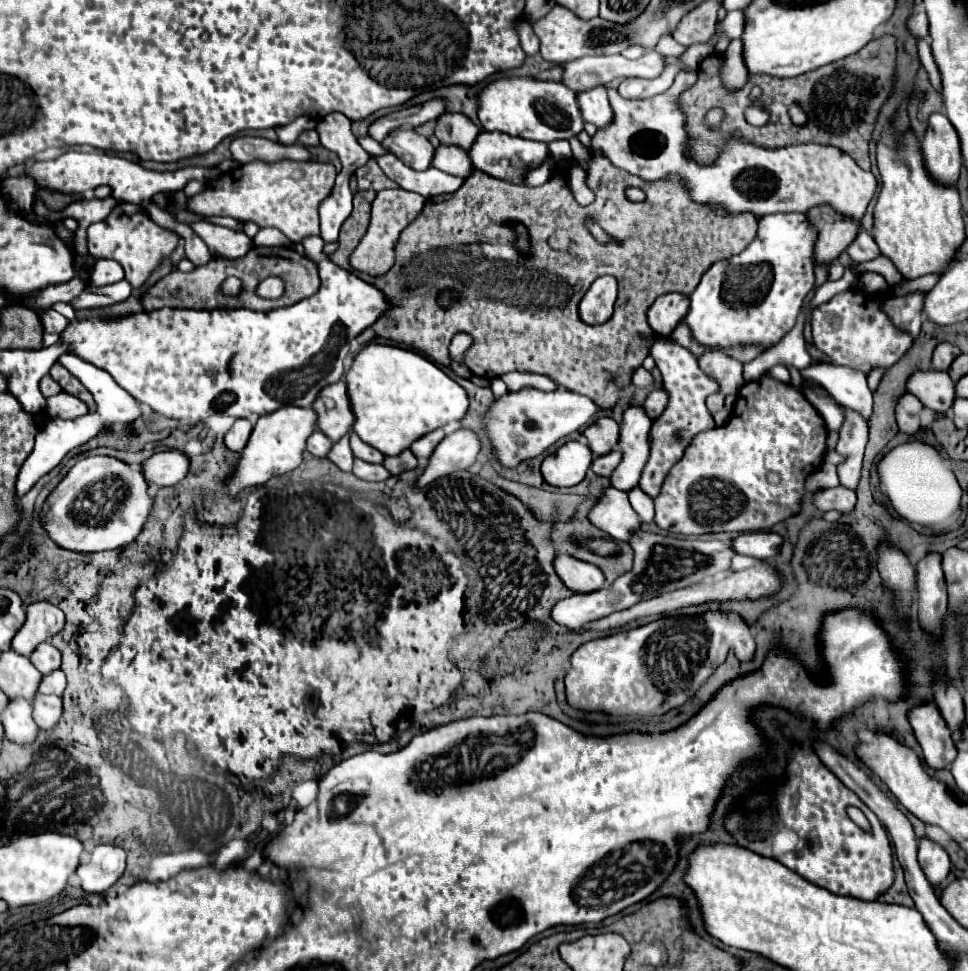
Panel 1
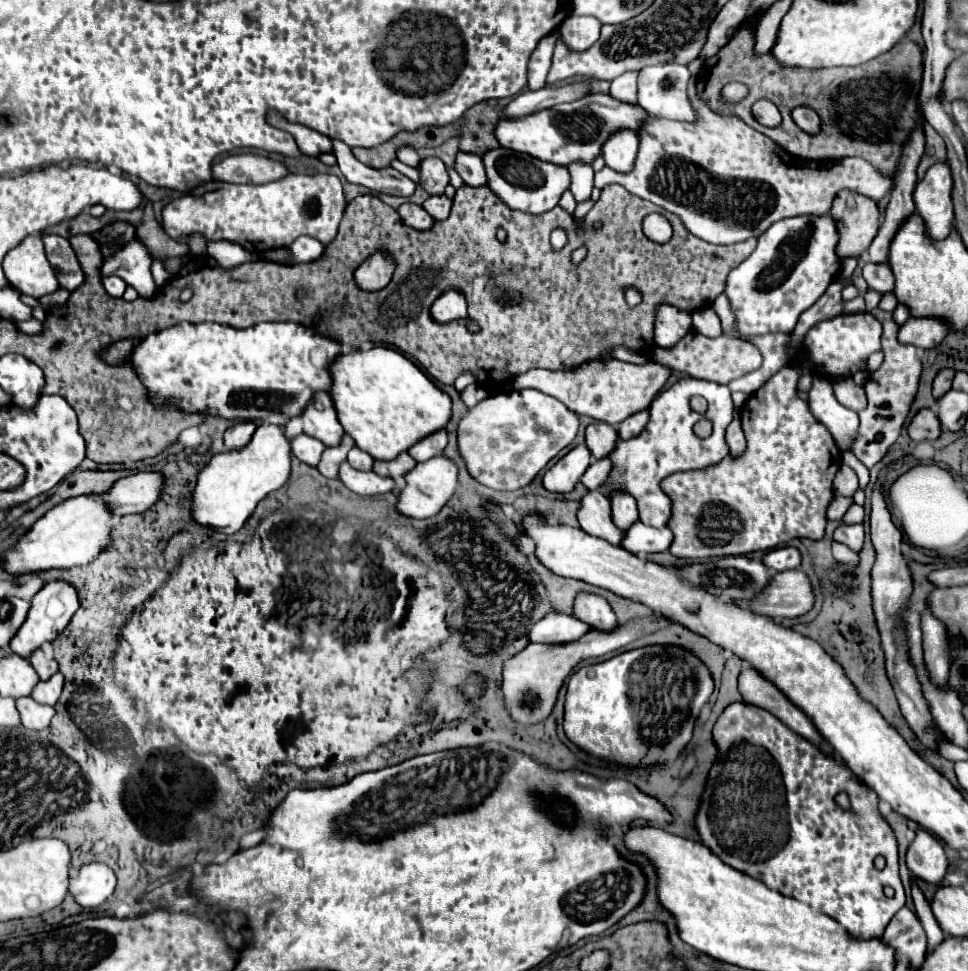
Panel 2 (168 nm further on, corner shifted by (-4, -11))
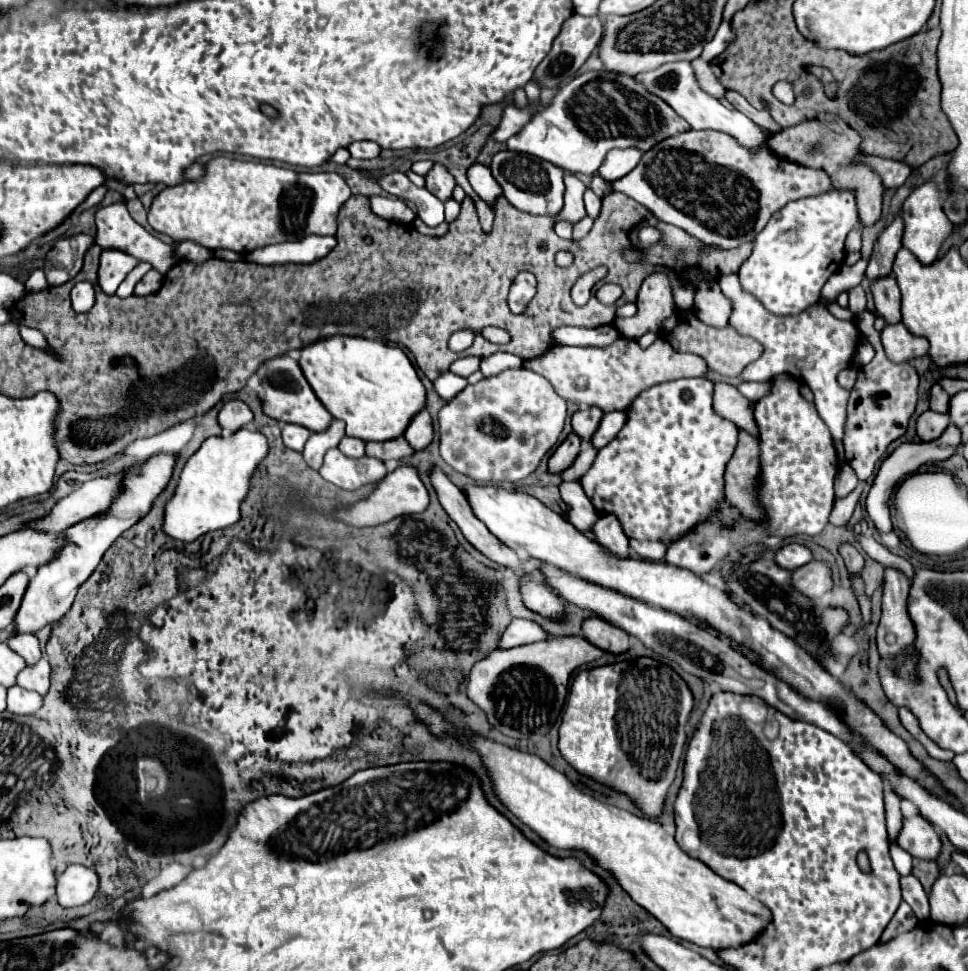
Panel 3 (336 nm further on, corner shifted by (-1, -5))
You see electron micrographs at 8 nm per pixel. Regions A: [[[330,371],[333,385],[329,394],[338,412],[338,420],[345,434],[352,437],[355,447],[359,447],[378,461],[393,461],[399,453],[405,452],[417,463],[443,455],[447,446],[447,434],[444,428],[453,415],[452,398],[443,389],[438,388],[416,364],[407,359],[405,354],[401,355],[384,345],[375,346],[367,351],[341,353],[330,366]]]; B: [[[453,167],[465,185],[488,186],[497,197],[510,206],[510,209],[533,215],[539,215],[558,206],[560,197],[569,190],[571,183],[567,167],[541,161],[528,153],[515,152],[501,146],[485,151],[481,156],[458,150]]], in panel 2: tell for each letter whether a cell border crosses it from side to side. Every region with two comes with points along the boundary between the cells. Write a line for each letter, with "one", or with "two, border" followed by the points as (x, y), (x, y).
A: two, border (443, 429), (437, 429), (430, 435), (424, 436), (406, 451)
B: two, border (481, 156), (484, 171), (487, 185)

